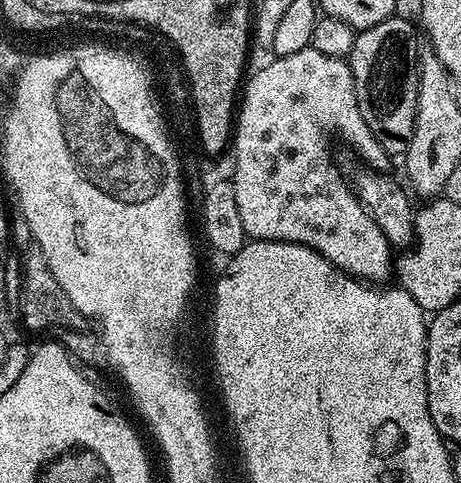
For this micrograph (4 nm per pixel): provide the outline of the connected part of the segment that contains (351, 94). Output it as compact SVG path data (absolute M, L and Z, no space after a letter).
M310 46L298 50L298 54L286 54L285 56L277 56L269 59L269 64L264 64L256 73L247 77L246 83L242 88L242 95L238 100L238 111L234 116L234 148L236 144L236 169L230 173L230 179L235 186L235 198L238 203L238 214L241 215L242 226L245 235L249 239L256 240L280 240L288 241L291 244L306 245L310 250L314 250L318 254L322 254L322 258L326 258L326 262L330 262L338 270L342 270L347 276L355 276L357 280L365 282L384 282L387 276L391 277L394 272L394 249L389 244L386 234L382 234L380 227L374 222L374 218L368 212L364 211L364 205L360 203L355 192L351 189L351 185L342 177L338 169L332 165L332 152L328 149L328 135L331 132L340 132L340 136L344 140L352 143L352 148L361 156L363 163L367 167L377 170L387 169L390 154L378 142L378 138L374 138L374 134L370 130L370 126L366 126L366 122L362 118L362 110L358 106L358 98L356 97L356 87L354 86L354 78L352 77L352 65L348 60L339 60L338 58L326 58L326 54L318 54L318 50L314 50Z

